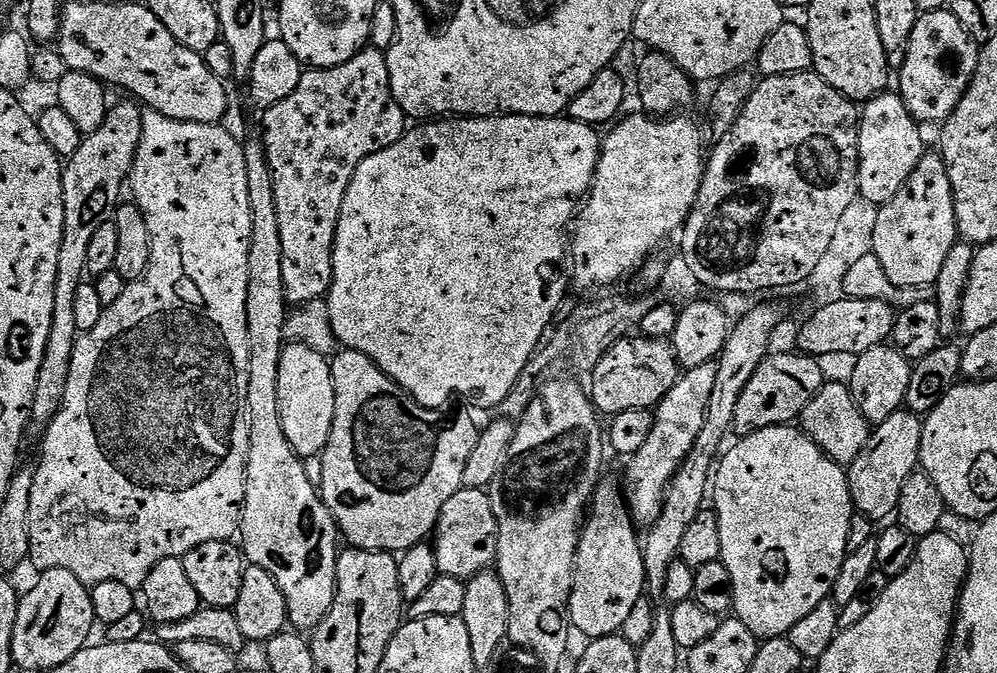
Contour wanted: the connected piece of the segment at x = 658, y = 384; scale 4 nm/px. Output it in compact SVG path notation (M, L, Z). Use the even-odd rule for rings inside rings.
M636 334L631 338L617 340L614 346L610 346L610 350L606 350L602 362L598 362L598 366L590 374L590 399L597 413L608 418L626 410L652 410L675 386L681 375L682 369L676 361L676 351L667 339L649 340L647 336Z

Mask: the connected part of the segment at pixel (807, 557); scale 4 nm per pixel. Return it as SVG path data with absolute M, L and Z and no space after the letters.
M796 426L758 430L749 436L739 437L735 442L737 444L732 449L729 447L719 457L714 468L714 496L716 492L714 511L722 534L720 560L726 566L726 570L730 570L732 612L735 619L741 620L746 626L746 630L750 630L761 641L784 638L787 637L788 632L801 618L806 618L806 614L810 614L810 610L814 610L814 606L818 606L823 600L831 597L834 582L838 578L838 574L844 565L844 560L848 556L848 535L850 534L850 522L854 515L852 495L848 485L848 474L841 465L833 462L804 431Z

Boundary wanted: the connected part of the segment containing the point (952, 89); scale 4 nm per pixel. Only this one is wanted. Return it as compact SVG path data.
M941 10L920 13L918 22L914 26L914 34L910 34L910 46L906 50L904 65L898 70L900 76L898 95L906 102L906 110L910 110L910 114L917 122L924 126L936 123L939 125L947 120L950 114L954 114L958 102L962 102L978 70L980 50L981 45L977 44L970 34L966 34L966 30L962 30L962 22L958 22L958 18L954 18L952 12Z

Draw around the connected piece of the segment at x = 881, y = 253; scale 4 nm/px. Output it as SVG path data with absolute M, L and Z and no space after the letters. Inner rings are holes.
M939 154L922 157L902 190L890 202L879 205L879 210L872 254L882 264L886 277L896 288L935 285L951 248L958 241L954 194L944 157Z

